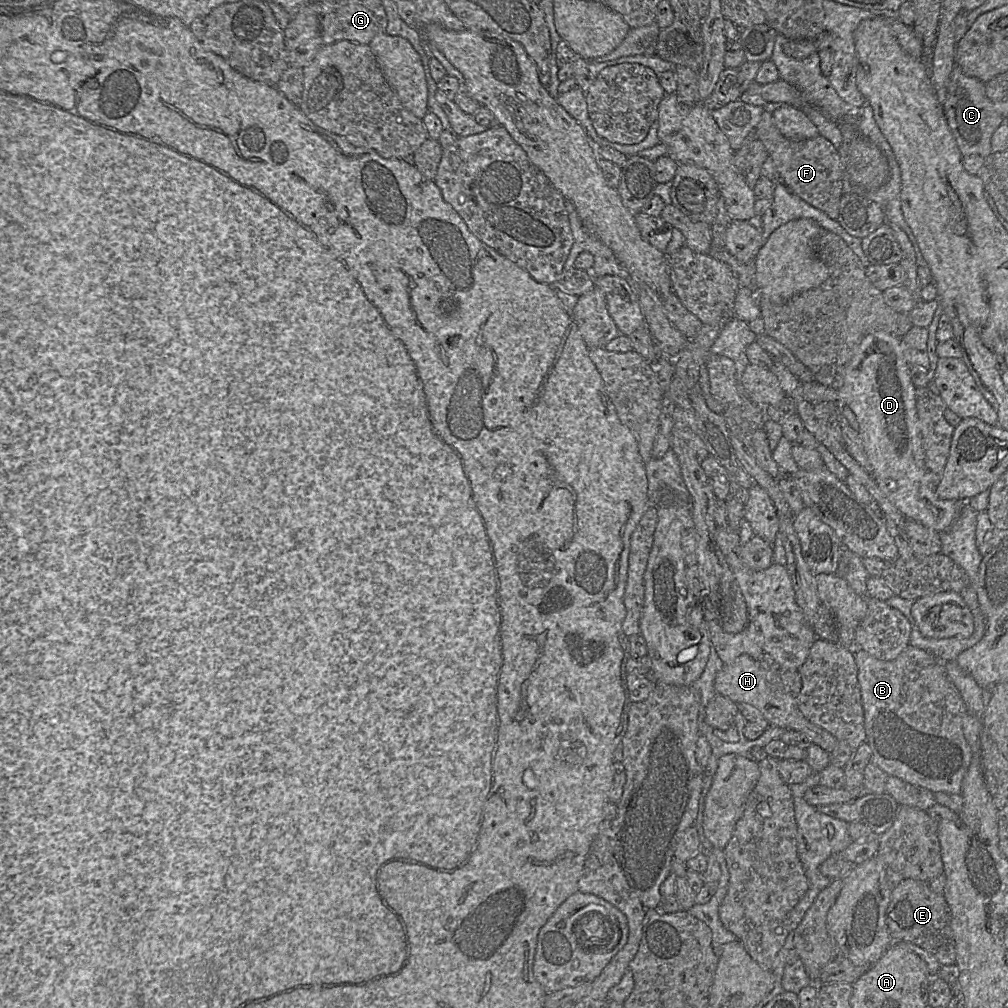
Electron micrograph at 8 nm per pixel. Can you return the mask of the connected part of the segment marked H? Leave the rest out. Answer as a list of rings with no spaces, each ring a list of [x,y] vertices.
[[[748,654],[738,656],[732,663],[724,664],[717,673],[714,685],[716,692],[730,698],[737,704],[747,703],[757,708],[770,726],[777,726],[805,734],[812,744],[821,747],[828,754],[836,746],[836,739],[829,732],[814,725],[799,710],[796,696],[788,691],[776,670],[776,663],[765,657],[763,662],[754,660]]]

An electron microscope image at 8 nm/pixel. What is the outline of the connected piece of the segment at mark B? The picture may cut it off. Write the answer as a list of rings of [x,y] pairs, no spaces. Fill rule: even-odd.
[[[911,645],[890,661],[878,660],[857,646],[853,648],[853,653],[864,712],[865,742],[871,749],[870,762],[887,776],[897,777],[932,793],[960,794],[973,750],[963,732],[967,708],[949,680],[944,664],[931,653]]]

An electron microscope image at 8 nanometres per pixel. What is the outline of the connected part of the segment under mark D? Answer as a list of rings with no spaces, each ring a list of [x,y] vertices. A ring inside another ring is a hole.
[[[875,331],[863,337],[837,392],[840,400],[856,416],[871,475],[881,492],[905,519],[919,522],[938,533],[947,529],[966,502],[941,499],[934,490],[934,479],[924,461],[916,387],[912,382],[910,364],[901,350],[900,338],[886,331]]]

